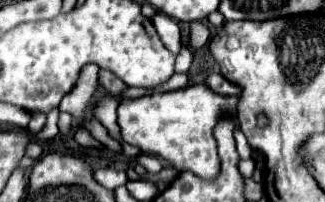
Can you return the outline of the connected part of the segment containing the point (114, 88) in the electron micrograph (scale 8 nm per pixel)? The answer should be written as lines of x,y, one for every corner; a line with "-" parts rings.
99,69
99,83
111,95
119,95
125,89
125,83
121,83
121,79
117,79
113,73
103,71
103,69

